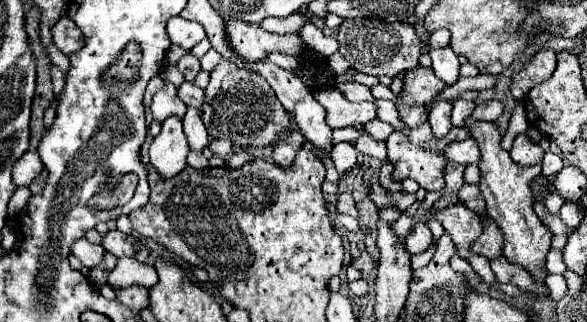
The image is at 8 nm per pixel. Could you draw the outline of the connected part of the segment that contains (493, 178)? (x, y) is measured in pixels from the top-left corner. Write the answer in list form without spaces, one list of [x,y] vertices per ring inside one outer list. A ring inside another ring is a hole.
[[[468,118],[466,120],[472,136],[476,138],[478,146],[482,148],[482,160],[478,164],[480,168],[480,190],[482,196],[486,198],[486,212],[488,216],[492,216],[492,220],[496,222],[496,226],[502,230],[504,234],[504,250],[502,254],[506,256],[506,260],[510,264],[520,264],[538,284],[544,284],[548,270],[546,270],[546,254],[550,250],[550,240],[552,240],[552,232],[540,222],[540,218],[536,216],[534,208],[532,208],[532,180],[540,174],[540,164],[534,166],[520,166],[516,164],[506,150],[502,150],[500,140],[502,136],[498,134],[496,124],[490,122],[478,122]]]

